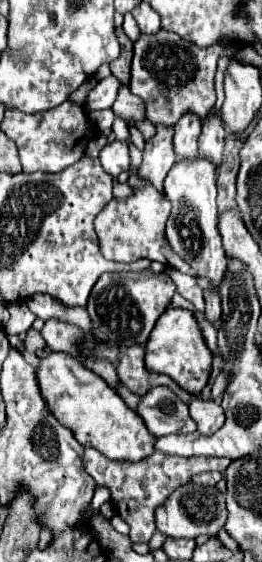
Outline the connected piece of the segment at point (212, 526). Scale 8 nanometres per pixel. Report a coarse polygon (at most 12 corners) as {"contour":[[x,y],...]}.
{"contour":[[185,484],[155,510],[169,538],[217,536],[225,494]]}

